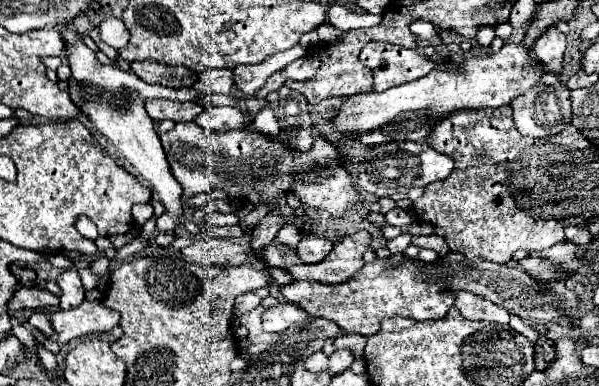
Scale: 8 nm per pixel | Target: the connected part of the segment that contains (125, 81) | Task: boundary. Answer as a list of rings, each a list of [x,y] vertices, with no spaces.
[[[72,26],[62,28],[64,40],[68,40],[68,64],[72,70],[68,94],[76,108],[122,152],[122,156],[130,162],[130,166],[150,182],[152,192],[160,198],[164,204],[164,214],[156,218],[156,228],[160,232],[172,232],[182,220],[182,188],[178,180],[168,170],[168,160],[164,156],[164,150],[160,146],[160,136],[154,128],[154,120],[144,110],[144,102],[150,98],[166,99],[180,102],[196,102],[198,92],[192,88],[166,88],[166,86],[152,86],[140,80],[132,72],[124,72],[118,66],[104,66],[96,60],[94,52],[82,42],[80,36],[76,36]]]

